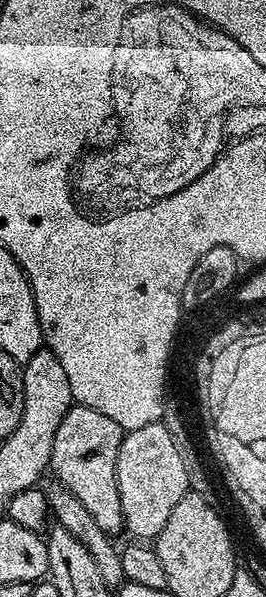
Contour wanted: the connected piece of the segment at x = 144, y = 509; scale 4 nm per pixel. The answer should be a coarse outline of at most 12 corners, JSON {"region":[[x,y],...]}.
{"region":[[162,422],[126,432],[117,489],[126,534],[158,539],[188,493]]}

